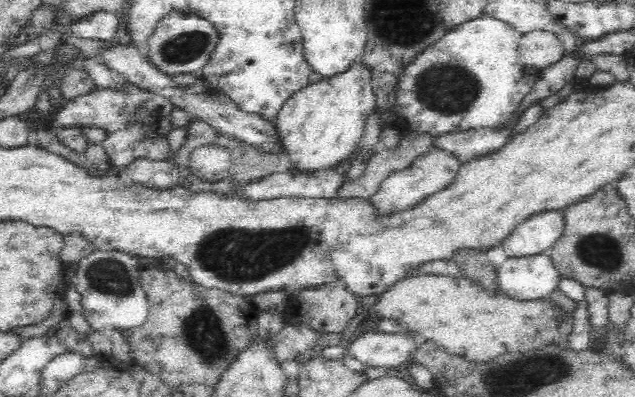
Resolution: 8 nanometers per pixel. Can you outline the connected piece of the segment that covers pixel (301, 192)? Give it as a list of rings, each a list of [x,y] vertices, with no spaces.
[[[358,142],[356,147],[343,160],[339,160],[337,164],[316,171],[306,171],[292,166],[284,166],[281,171],[254,181],[250,185],[246,185],[244,189],[239,189],[238,195],[245,196],[246,199],[264,200],[279,198],[333,199],[339,195],[341,189],[350,181],[350,169],[354,167],[354,163],[359,163],[365,169],[376,152],[374,147],[364,150],[362,143]]]

